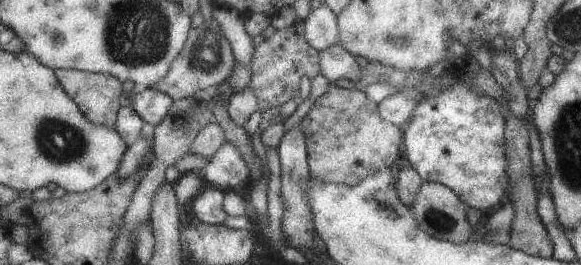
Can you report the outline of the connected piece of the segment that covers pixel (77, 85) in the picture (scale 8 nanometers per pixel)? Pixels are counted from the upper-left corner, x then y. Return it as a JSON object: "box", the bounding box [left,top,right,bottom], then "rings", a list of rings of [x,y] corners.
{"box":[54,68,122,127],"rings":[[[62,68],[54,69],[54,75],[90,123],[106,123],[106,127],[115,127],[116,115],[121,109],[119,101],[122,91],[122,84],[116,77]]]}

